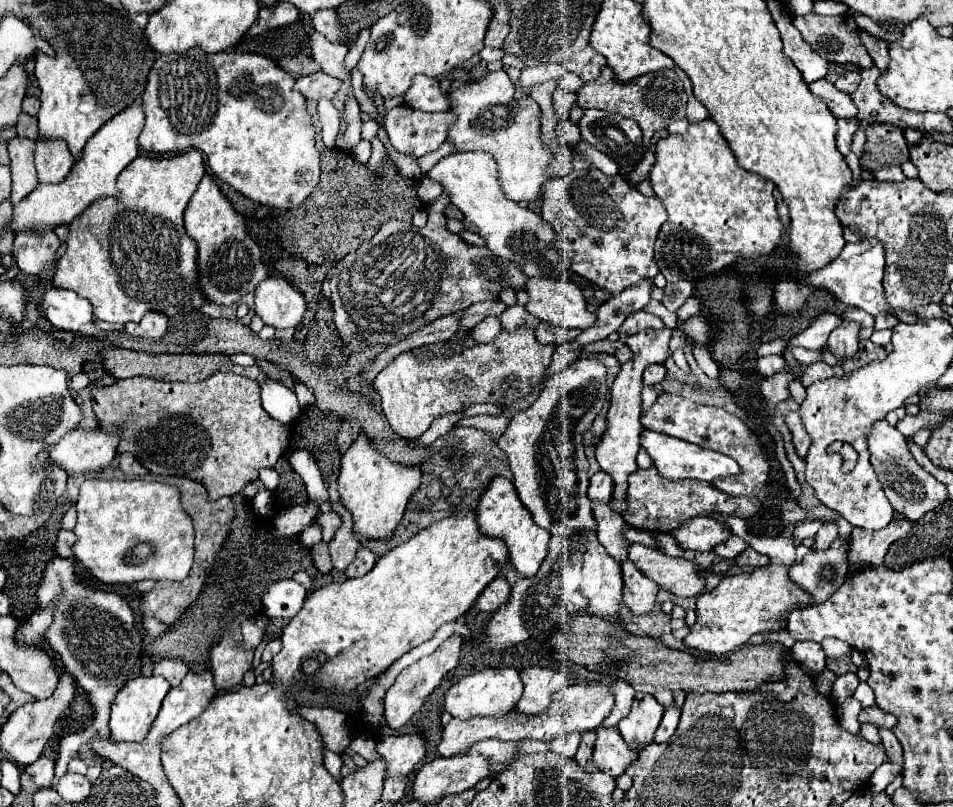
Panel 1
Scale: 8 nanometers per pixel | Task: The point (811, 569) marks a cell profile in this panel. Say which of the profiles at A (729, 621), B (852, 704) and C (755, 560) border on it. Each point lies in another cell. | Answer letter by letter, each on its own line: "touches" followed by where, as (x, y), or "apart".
A: touches (799, 584)
B: apart
C: apart

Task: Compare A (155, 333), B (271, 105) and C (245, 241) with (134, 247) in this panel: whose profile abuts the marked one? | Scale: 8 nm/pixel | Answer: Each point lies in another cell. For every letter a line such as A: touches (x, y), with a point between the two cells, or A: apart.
A: touches (145, 314)
B: touches (185, 150)
C: touches (195, 240)

